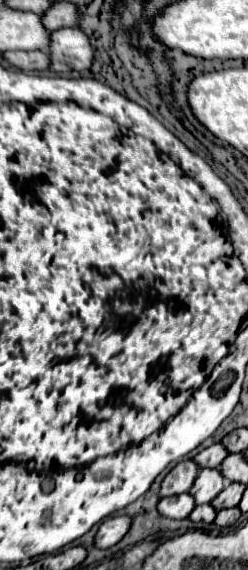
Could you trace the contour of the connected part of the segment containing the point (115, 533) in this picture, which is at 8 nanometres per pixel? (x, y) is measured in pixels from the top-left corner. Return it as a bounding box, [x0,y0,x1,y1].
[95,517,131,549]

